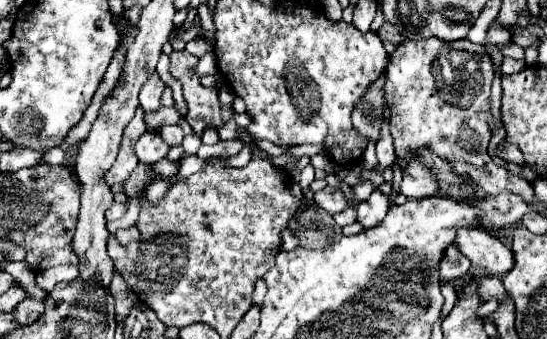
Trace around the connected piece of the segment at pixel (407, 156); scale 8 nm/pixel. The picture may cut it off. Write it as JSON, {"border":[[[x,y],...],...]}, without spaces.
{"border":[[[437,37],[403,41],[389,57],[385,77],[385,99],[391,111],[389,129],[399,159],[411,161],[417,159],[417,149],[429,149],[449,161],[455,173],[471,173],[483,195],[513,191],[527,197],[527,203],[531,201],[531,183],[495,165],[487,153],[491,139],[491,133],[487,133],[487,109],[495,75],[483,45],[467,39],[447,43]]]}

